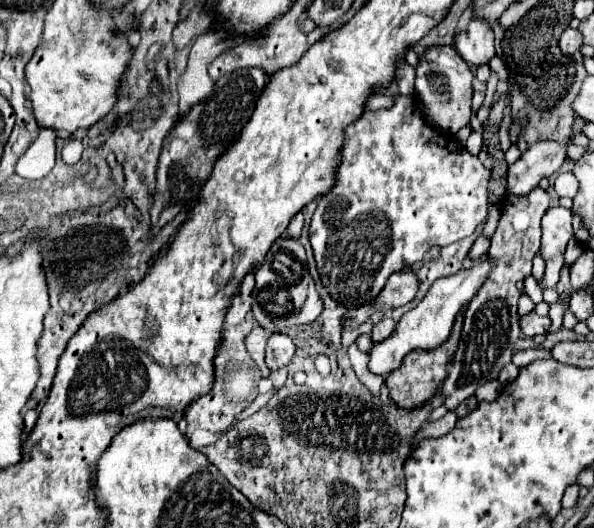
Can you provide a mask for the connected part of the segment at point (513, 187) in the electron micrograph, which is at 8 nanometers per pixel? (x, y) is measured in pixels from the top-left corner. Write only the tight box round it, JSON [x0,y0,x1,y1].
[506,141,570,195]

